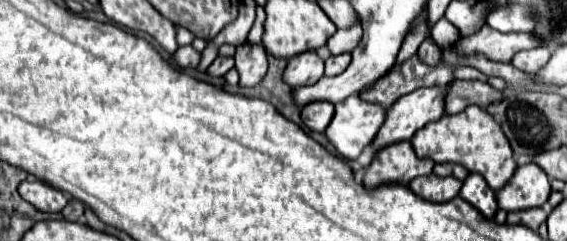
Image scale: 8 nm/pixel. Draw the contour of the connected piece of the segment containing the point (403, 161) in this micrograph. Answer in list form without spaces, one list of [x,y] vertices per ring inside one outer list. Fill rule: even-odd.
[[[400,141],[380,149],[372,163],[364,169],[364,185],[374,189],[382,183],[408,185],[414,177],[430,175],[434,167],[432,159],[418,159],[410,141]]]

